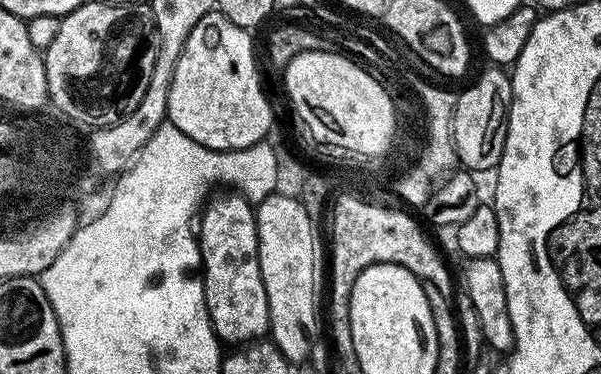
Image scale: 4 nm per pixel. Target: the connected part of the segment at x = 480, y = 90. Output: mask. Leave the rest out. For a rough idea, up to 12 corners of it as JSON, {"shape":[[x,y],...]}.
{"shape":[[486,68],[457,95],[453,141],[471,172],[504,152],[512,78]]}

